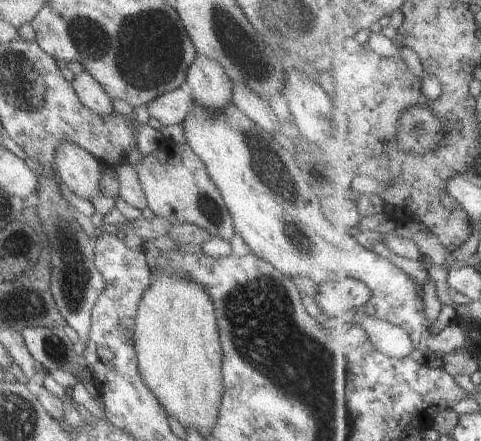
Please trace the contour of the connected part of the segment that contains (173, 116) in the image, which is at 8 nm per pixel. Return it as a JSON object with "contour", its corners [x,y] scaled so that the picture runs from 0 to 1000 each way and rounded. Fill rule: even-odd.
{"contour":[[[376,193],[316,222],[301,249],[310,265],[322,268],[335,283],[366,283],[374,281],[401,236],[395,206]]]}

